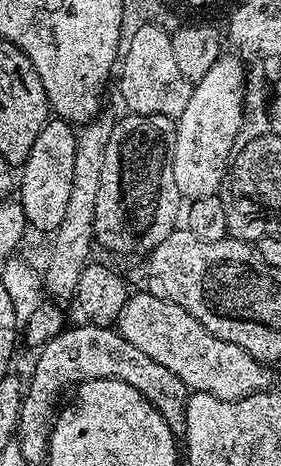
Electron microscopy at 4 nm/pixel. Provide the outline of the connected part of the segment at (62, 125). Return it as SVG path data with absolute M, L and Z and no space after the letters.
M51 118L39 130L39 138L35 138L35 146L31 146L31 154L19 172L19 203L30 229L52 234L59 222L63 222L67 197L71 195L71 178L75 174L76 149L77 132L68 120Z

